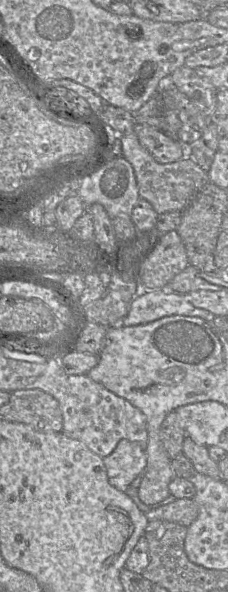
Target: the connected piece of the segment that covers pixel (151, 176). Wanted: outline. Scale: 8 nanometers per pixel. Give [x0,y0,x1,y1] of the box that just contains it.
[121,133,210,214]

